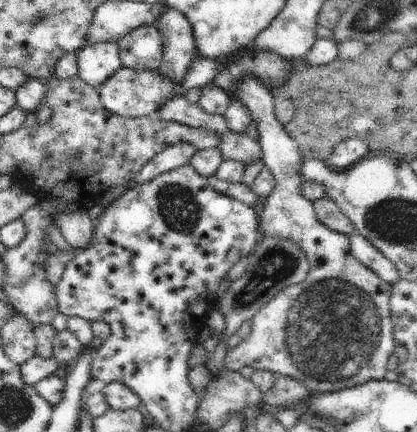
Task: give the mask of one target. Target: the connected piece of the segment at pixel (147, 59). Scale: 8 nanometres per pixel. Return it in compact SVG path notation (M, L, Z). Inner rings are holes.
M156 24L144 25L126 33L117 45L124 68L158 70L162 64L163 42Z

